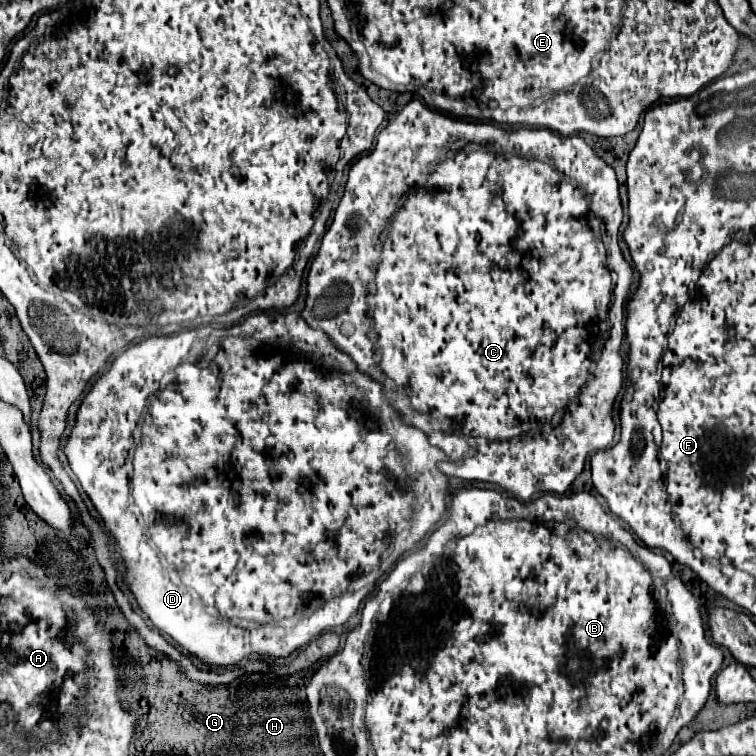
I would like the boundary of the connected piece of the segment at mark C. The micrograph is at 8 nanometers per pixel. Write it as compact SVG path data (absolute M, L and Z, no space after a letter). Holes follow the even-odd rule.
M410 100L404 108L402 108L402 112L394 118L394 120L390 120L388 122L388 126L378 134L378 140L376 140L376 146L374 146L374 150L372 152L368 152L368 154L364 154L362 158L358 158L358 162L354 162L352 164L352 168L350 168L350 172L348 172L348 182L346 182L346 190L344 190L344 196L342 196L342 200L340 200L340 204L338 204L338 208L336 208L336 212L334 212L334 220L332 220L332 226L326 230L326 236L324 236L324 240L322 240L322 244L320 244L320 250L318 250L318 254L314 256L314 260L312 260L312 270L308 272L308 278L306 278L306 290L308 290L308 296L306 296L306 306L304 306L304 310L302 310L302 318L308 322L308 326L310 328L314 328L314 330L322 330L328 338L330 338L330 342L340 350L340 352L344 352L344 354L348 354L354 362L356 362L356 366L358 366L358 370L362 372L362 374L368 374L372 380L376 380L376 382L380 382L382 386L384 386L384 392L386 392L386 396L388 396L388 400L390 400L390 406L400 414L400 418L408 424L408 426L418 426L418 430L422 430L422 432L426 432L428 434L428 438L430 438L430 444L434 444L436 446L436 438L440 436L440 438L446 438L444 440L444 444L440 446L444 452L446 452L446 456L448 456L448 460L446 462L440 462L438 464L438 470L442 470L446 476L454 476L454 478L460 478L460 480L478 480L478 482L490 482L490 484L498 484L504 492L508 492L508 494L512 494L514 498L520 498L520 500L524 500L524 502L528 502L528 500L532 500L534 496L538 496L538 494L544 494L544 492L554 492L554 494L564 494L566 490L568 490L568 486L574 482L574 478L582 472L582 468L584 468L584 462L586 462L586 458L588 458L588 454L592 452L592 450L604 450L604 448L608 448L610 444L612 444L612 438L614 438L614 428L616 428L616 424L614 424L614 418L612 418L612 412L614 412L614 404L616 404L616 396L618 396L618 392L620 392L620 388L622 388L622 368L624 368L624 358L622 358L622 354L620 354L620 348L622 348L622 344L624 343L625 339L625 326L624 320L626 320L626 304L628 304L628 300L630 300L630 286L632 286L632 279L633 279L633 267L625 260L622 250L620 250L620 246L618 246L618 230L620 230L620 224L622 224L622 218L624 218L624 212L622 212L622 202L620 202L620 192L618 192L618 180L616 180L616 172L614 172L614 168L612 166L608 166L596 152L594 152L594 148L592 146L588 146L586 144L586 140L582 138L582 136L562 136L562 134L558 134L558 132L554 132L554 130L548 130L548 128L518 128L518 130L504 130L504 128L500 128L500 126L496 126L496 124L490 124L490 122L468 122L468 120L460 120L460 118L452 118L452 116L448 116L448 114L444 114L444 112L440 112L440 110L434 110L434 108L430 108L430 106L426 106L424 102L420 102L420 100ZM470 144L480 144L476 150L466 150L464 146L470 146ZM434 164L434 170L430 170L428 174L426 174L426 180L424 182L420 182L418 186L416 186L416 182L418 182L418 176L422 176L430 166ZM404 196L404 204L396 210L396 204L400 202L400 198ZM596 216L604 222L604 244L606 244L606 248L608 248L608 256L606 256L606 248L604 248L604 244L602 244L602 230L600 230L600 220L596 218ZM384 224L386 224L386 230L384 230L384 246L382 246L382 252L380 252L380 264L378 264L378 268L376 268L376 278L374 278L374 262L378 262L378 250L380 250L380 234L382 234L382 228L384 228ZM610 272L612 274L616 274L616 282L614 282L614 306L610 306L612 304L612 280L610 280ZM374 292L374 298L376 298L376 306L372 308L372 322L370 322L370 318L366 316L366 312L368 312L368 296ZM394 386L398 388L398 390L406 390L406 394L408 394L408 398L410 398L410 402L408 402L408 398L404 396L404 394L400 394L400 392L396 392L394 390ZM558 414L564 414L562 416L562 420L560 420L560 424L558 426L554 426L554 428L550 428L550 430L544 430L552 420L554 420L554 416L558 416ZM436 420L456 420L458 422L458 428L460 428L460 432L466 436L462 436L462 434L458 434L458 432L452 432L452 430L444 430Z

